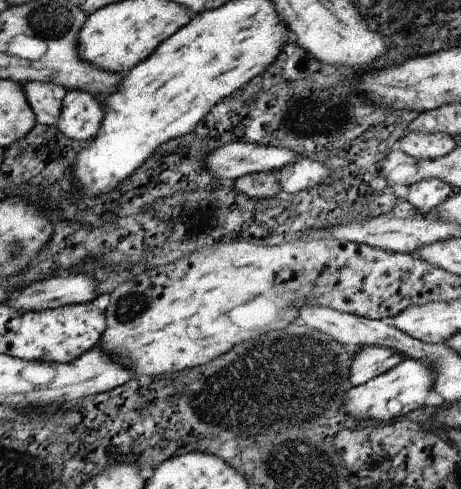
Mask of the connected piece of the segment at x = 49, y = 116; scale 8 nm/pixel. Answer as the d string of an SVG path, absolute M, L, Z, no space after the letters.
M29 81L23 83L27 101L37 117L37 125L59 125L61 111L63 111L63 99L69 93L65 87L59 87L55 83L37 83Z

